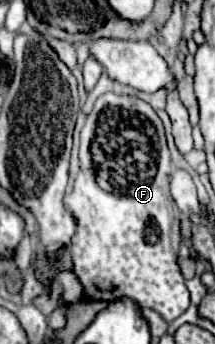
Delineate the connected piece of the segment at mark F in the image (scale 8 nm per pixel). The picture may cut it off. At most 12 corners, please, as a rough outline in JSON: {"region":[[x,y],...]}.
{"region":[[104,93],[80,133],[74,275],[170,323],[178,265],[164,125]]}

